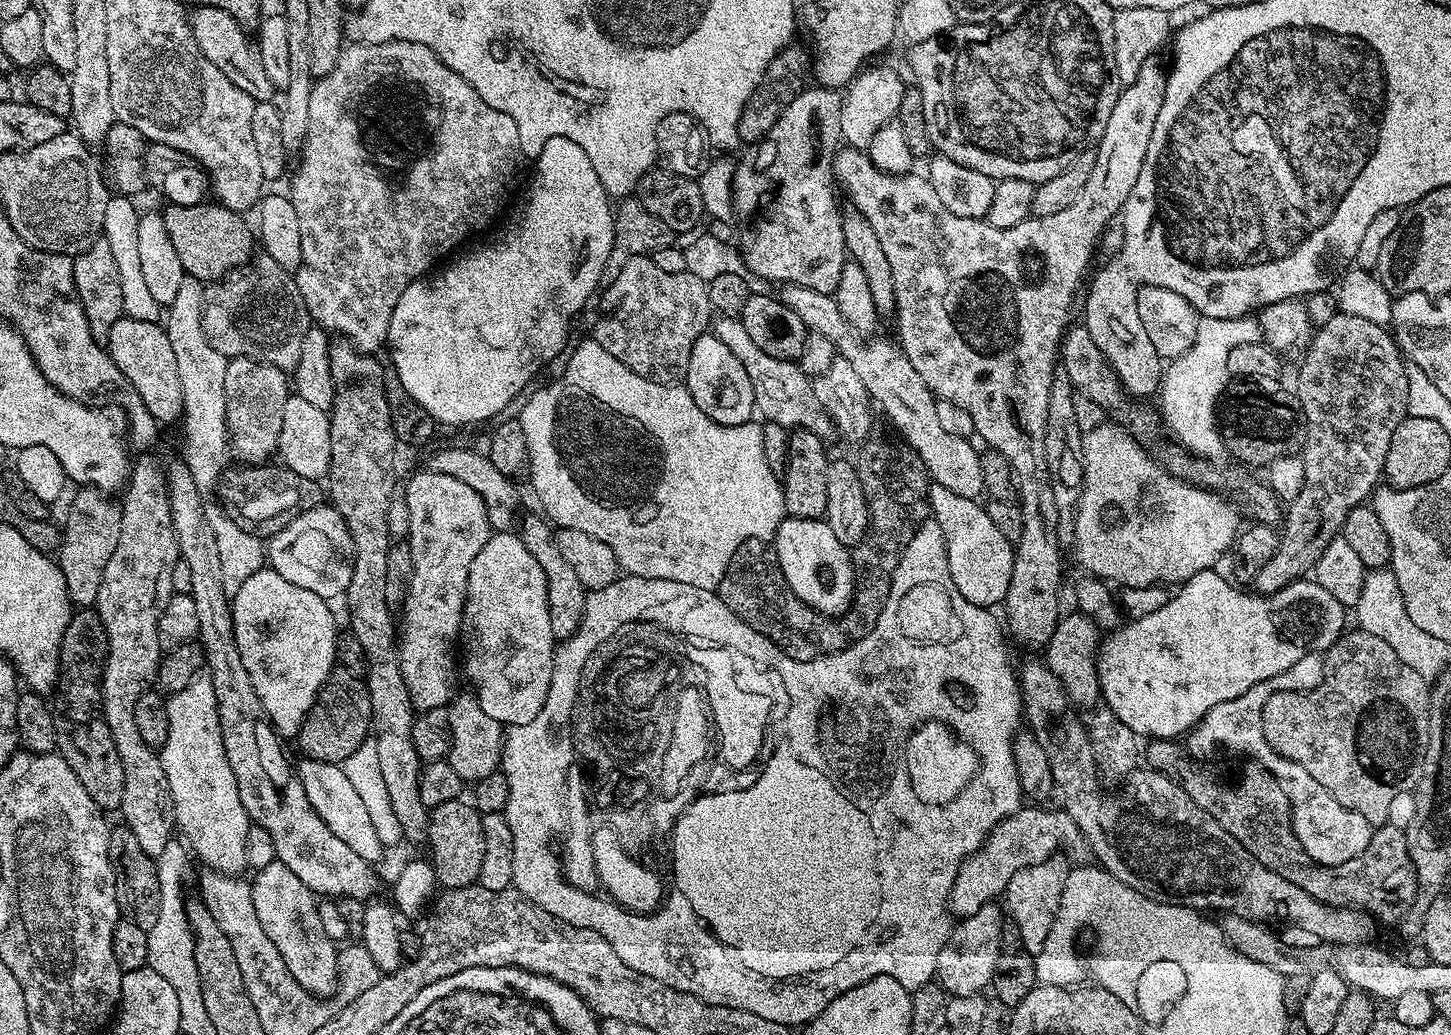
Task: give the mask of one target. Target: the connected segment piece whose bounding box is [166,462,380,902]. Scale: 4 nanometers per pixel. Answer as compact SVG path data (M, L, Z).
M176 462L176 464L167 465L166 475L168 478L168 497L170 498L170 514L174 518L174 534L178 538L178 546L180 547L180 558L186 562L186 567L190 569L190 586L187 591L194 598L194 606L198 613L198 624L200 626L200 634L198 637L198 643L201 648L204 649L204 662L207 671L212 677L212 685L214 686L214 698L218 698L218 722L222 726L222 746L226 750L226 762L230 762L230 770L234 770L234 782L238 782L238 798L242 798L242 806L246 806L246 814L249 821L253 825L256 824L262 831L268 835L268 840L272 843L275 859L280 860L286 866L290 866L290 870L294 870L294 875L300 879L301 882L306 882L306 886L310 891L319 894L324 898L339 898L341 896L349 896L350 898L358 898L365 902L371 901L372 896L376 892L376 887L379 886L380 880L376 877L376 872L373 865L362 854L354 854L354 850L350 850L350 846L346 846L346 842L342 842L342 838L338 838L334 834L330 834L328 824L322 817L312 809L312 803L308 797L308 791L304 789L304 781L300 779L297 769L292 769L292 764L288 761L286 753L280 749L280 743L282 743L282 737L277 732L275 725L272 724L270 717L266 710L263 708L262 702L259 701L258 693L254 690L254 684L250 680L250 675L246 672L246 667L242 664L242 657L238 650L238 643L235 642L234 634L234 622L232 621L232 605L230 603L230 596L223 589L222 584L222 571L221 571L221 556L218 555L217 539L214 538L214 531L210 528L210 522L206 518L206 499L200 493L201 485L190 474L190 470L182 462Z

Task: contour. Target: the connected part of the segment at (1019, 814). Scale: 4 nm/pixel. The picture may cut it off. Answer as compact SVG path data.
M1021 806L1014 814L993 826L984 839L984 845L962 862L948 895L948 910L953 917L963 918L974 914L974 910L982 905L1003 897L1010 878L1014 878L1018 870L1053 859L1059 848L1069 852L1076 860L1089 855L1088 843L1070 814L1063 810L1047 812L1046 809L1044 806Z

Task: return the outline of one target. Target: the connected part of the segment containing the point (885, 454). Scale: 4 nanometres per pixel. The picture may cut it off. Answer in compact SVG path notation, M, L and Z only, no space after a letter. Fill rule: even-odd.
M869 438L863 441L861 450L857 456L854 456L858 482L862 482L862 494L866 494L868 503L868 533L866 533L859 544L851 549L852 570L854 573L854 587L852 589L852 604L848 611L842 616L831 617L823 616L813 608L805 607L804 612L800 612L792 620L792 632L796 635L796 641L793 642L791 653L804 658L826 656L829 652L840 652L844 648L849 648L854 642L866 638L870 630L878 622L882 614L882 606L886 606L886 598L890 594L890 586L894 578L894 570L914 534L922 527L924 521L929 519L930 509L928 507L928 484L926 476L919 467L911 468L900 456L892 456L892 448L884 440L875 440Z

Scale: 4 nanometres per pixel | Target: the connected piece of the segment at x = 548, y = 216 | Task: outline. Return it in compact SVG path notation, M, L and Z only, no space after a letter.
M550 138L550 142L542 146L542 154L534 157L534 164L536 173L528 184L528 193L525 194L524 201L517 206L516 213L509 218L508 225L497 236L482 241L477 248L472 248L469 252L461 251L452 258L457 260L449 259L443 265L444 272L437 271L435 274L421 276L419 280L410 282L410 286L402 290L402 298L398 298L398 306L394 306L386 345L387 351L392 351L391 367L398 370L398 378L402 378L406 394L410 394L410 398L414 398L414 402L418 402L422 410L431 414L437 425L480 424L483 420L495 421L504 414L499 412L506 411L508 403L563 350L564 343L568 340L568 331L572 328L572 319L583 310L584 303L592 296L592 291L596 292L599 289L599 275L602 274L606 258L610 257L614 242L614 204L608 191L602 186L590 158L586 158L586 150L582 150L578 142L570 142L570 138Z

